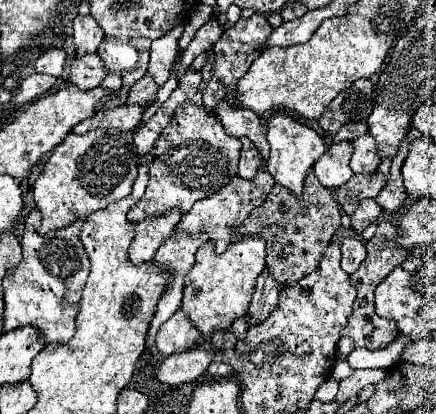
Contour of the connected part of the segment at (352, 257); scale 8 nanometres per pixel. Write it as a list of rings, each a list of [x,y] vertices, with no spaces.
[[[343,239],[341,243],[341,269],[345,273],[353,273],[359,269],[365,259],[365,245],[359,239]]]

